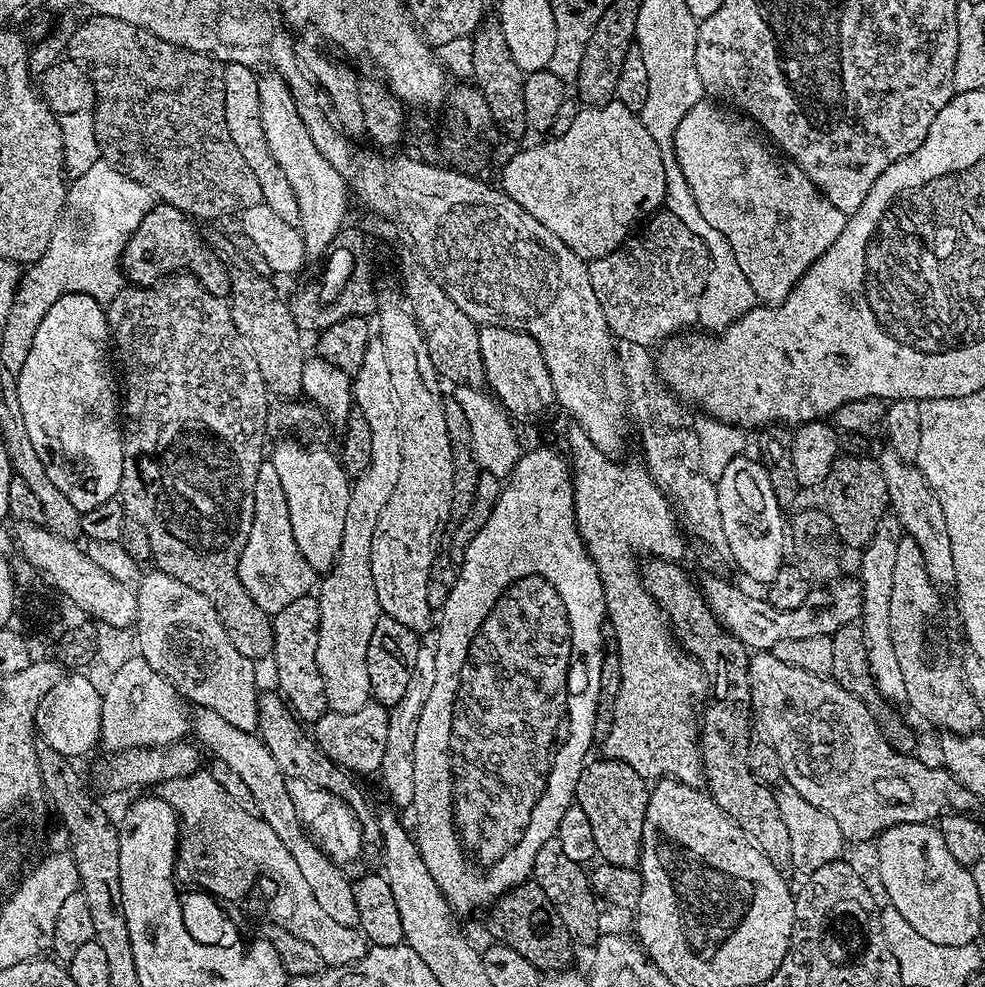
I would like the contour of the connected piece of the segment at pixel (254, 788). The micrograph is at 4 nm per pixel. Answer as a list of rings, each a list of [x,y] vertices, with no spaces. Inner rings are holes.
[[[197,707],[195,709],[190,720],[190,728],[194,734],[196,731],[197,738],[195,739],[205,749],[208,747],[215,759],[228,763],[235,774],[242,778],[243,791],[245,793],[248,791],[252,795],[257,808],[255,811],[260,819],[268,823],[270,830],[274,830],[274,834],[278,834],[278,838],[282,840],[282,846],[286,846],[294,862],[298,862],[298,870],[302,870],[302,878],[306,878],[306,883],[310,886],[310,894],[314,894],[318,906],[322,906],[322,910],[326,910],[326,914],[330,914],[334,922],[345,924],[348,928],[356,928],[358,906],[354,906],[352,880],[344,877],[343,870],[336,865],[337,861],[328,856],[308,835],[298,818],[282,770],[278,768],[273,755],[259,736],[246,730],[238,730],[238,726],[230,726],[226,718],[214,714],[214,710],[209,708]]]

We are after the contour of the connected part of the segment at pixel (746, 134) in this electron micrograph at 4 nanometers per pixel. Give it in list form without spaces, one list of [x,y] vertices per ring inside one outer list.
[[[716,102],[694,105],[678,124],[675,146],[682,174],[686,174],[702,218],[728,239],[757,301],[765,305],[775,306],[785,300],[809,266],[822,258],[822,254],[834,246],[842,230],[846,230],[849,213],[838,210],[838,206],[828,201],[799,166],[777,154],[756,121],[731,107]]]

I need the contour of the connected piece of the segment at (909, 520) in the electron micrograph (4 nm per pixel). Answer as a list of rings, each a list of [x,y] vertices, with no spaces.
[[[891,450],[878,456],[878,463],[886,478],[891,515],[898,518],[903,535],[912,536],[914,542],[918,542],[918,550],[922,550],[926,572],[933,584],[941,589],[951,589],[956,583],[954,550],[950,547],[950,529],[946,526],[946,514],[942,514],[942,502],[938,502],[934,490],[915,463],[898,458],[898,454]]]

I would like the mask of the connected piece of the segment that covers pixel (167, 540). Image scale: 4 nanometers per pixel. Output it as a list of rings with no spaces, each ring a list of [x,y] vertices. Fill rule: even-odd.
[[[181,270],[173,275],[165,276],[155,284],[147,286],[125,286],[114,299],[106,305],[108,314],[108,330],[111,343],[114,345],[114,356],[120,359],[122,376],[122,435],[124,438],[124,461],[120,471],[120,490],[118,499],[124,505],[125,513],[131,519],[142,522],[146,534],[150,537],[151,563],[159,571],[170,574],[178,582],[186,582],[190,590],[198,590],[214,606],[222,626],[228,631],[230,642],[234,642],[234,650],[253,662],[267,661],[272,655],[272,622],[267,614],[246,594],[246,586],[236,573],[236,567],[242,554],[242,546],[246,546],[246,538],[250,534],[252,515],[254,514],[254,482],[258,478],[258,466],[265,463],[264,432],[266,433],[266,417],[270,403],[270,393],[262,382],[262,374],[258,374],[258,362],[250,354],[246,342],[238,334],[234,322],[230,318],[228,305],[217,293],[208,291],[197,276]]]

